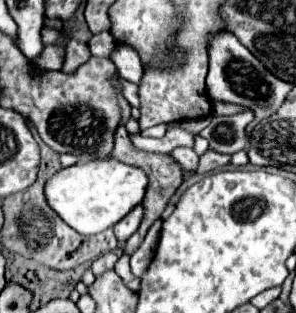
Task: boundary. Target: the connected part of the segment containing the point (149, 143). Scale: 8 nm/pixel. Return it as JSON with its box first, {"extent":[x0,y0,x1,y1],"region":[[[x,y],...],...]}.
{"extent":[128,125,194,153],"region":[[[172,125],[162,139],[144,137],[140,133],[130,133],[128,137],[138,151],[146,151],[146,153],[170,153],[178,145],[188,145],[190,148],[194,146],[194,134],[180,129],[178,125]]]}

